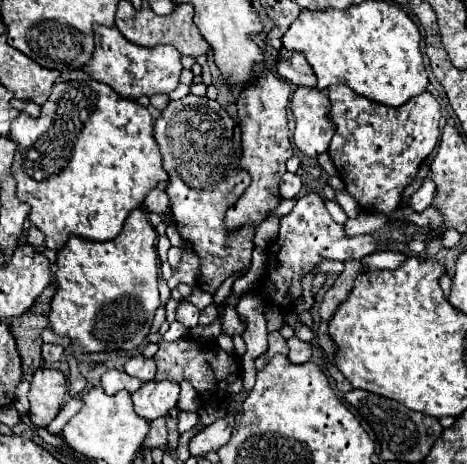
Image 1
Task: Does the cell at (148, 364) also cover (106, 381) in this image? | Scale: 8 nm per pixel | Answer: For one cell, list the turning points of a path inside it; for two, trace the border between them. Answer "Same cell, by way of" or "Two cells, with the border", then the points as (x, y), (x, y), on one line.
Two cells, with the border (124, 371), (129, 376), (132, 376), (133, 378), (138, 378), (139, 380), (141, 380), (141, 382), (144, 383)

